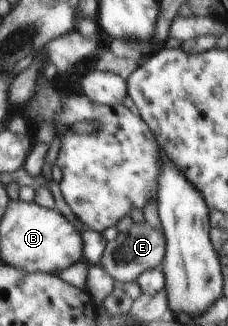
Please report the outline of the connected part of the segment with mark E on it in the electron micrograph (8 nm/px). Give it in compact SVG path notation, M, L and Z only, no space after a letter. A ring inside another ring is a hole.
M133 223L126 233L118 232L116 239L107 241L100 257L99 266L119 284L136 282L148 269L160 268L165 256L166 240L164 232L154 229L150 223Z

